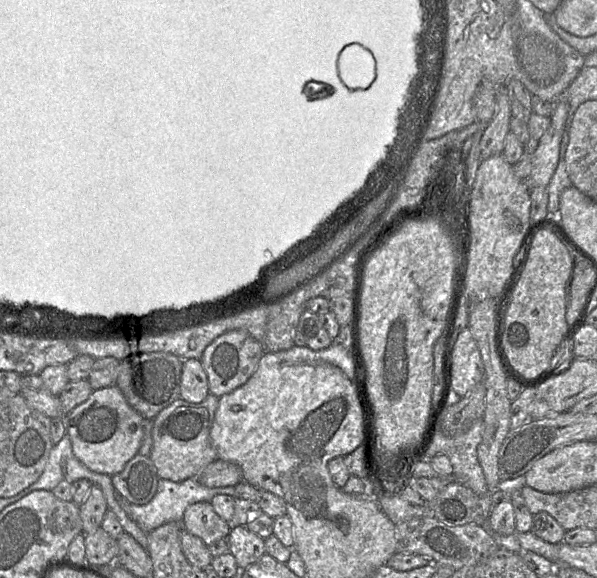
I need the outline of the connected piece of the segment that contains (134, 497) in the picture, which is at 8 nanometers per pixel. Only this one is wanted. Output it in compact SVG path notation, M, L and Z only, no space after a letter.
M137 454L111 480L116 492L128 503L145 505L155 495L159 478L152 460Z

